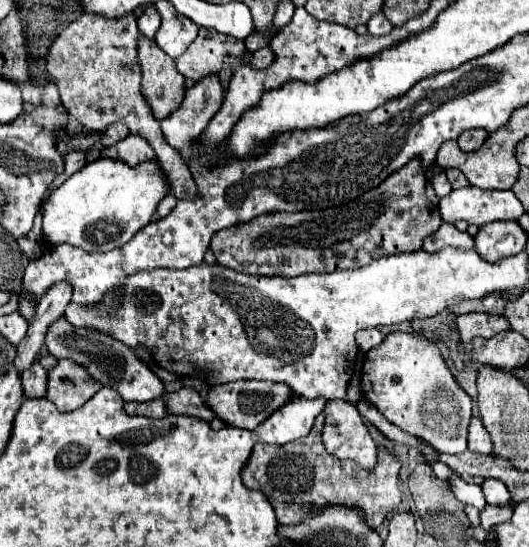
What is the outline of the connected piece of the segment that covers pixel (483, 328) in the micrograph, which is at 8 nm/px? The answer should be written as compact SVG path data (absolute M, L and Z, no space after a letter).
M467 313L457 317L457 329L459 329L459 347L463 351L463 363L471 363L471 349L473 339L483 337L489 339L505 329L509 329L509 321L503 315L491 315L491 313Z

